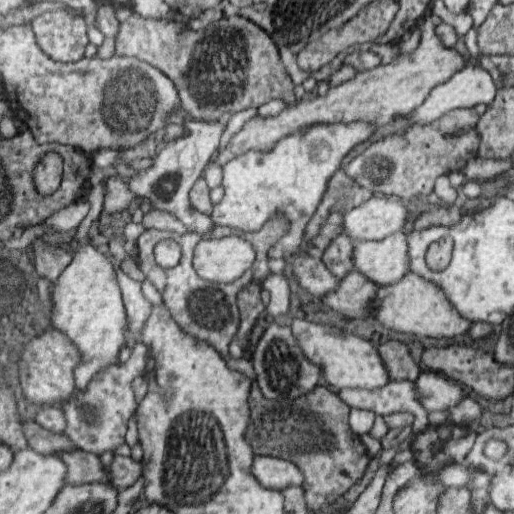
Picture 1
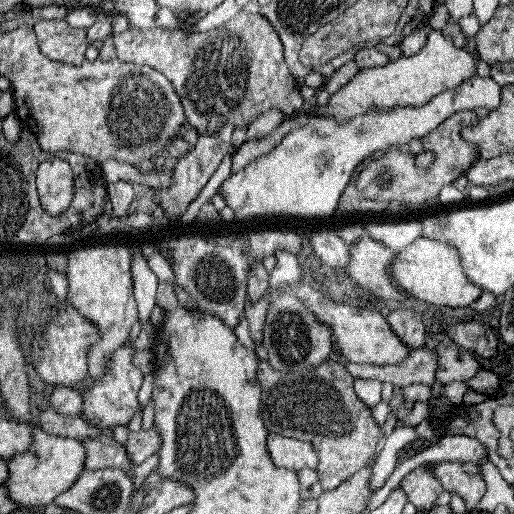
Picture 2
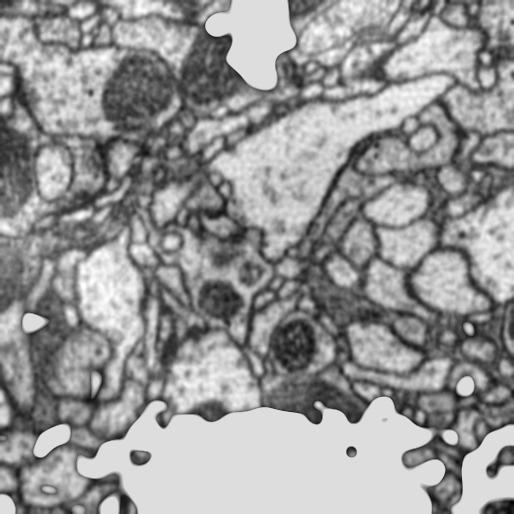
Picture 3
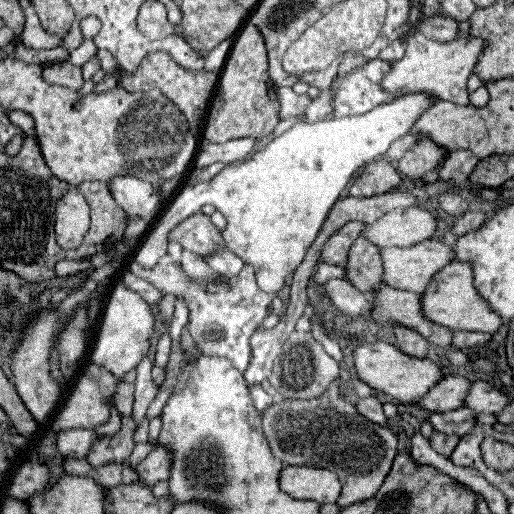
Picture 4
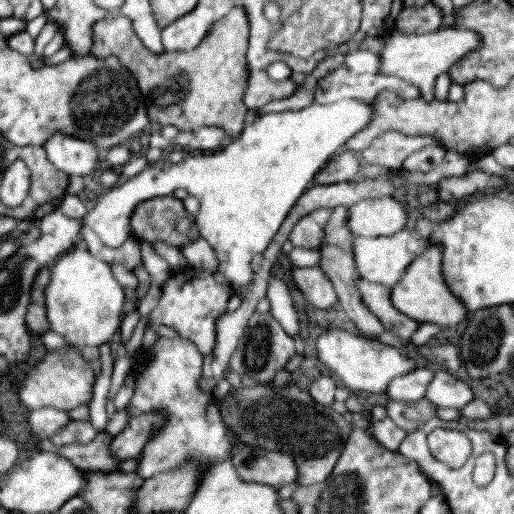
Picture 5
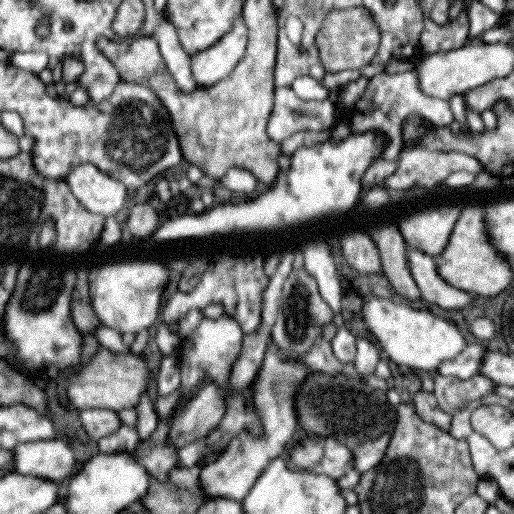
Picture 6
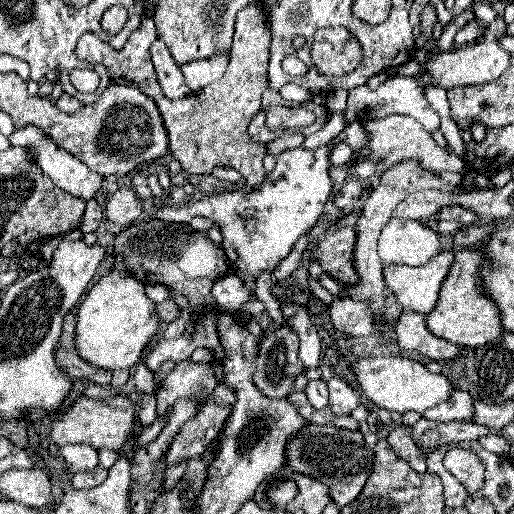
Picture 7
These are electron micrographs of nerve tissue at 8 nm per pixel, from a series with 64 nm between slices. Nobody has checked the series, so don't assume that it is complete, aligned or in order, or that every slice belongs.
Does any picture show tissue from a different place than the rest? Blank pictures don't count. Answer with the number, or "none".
none

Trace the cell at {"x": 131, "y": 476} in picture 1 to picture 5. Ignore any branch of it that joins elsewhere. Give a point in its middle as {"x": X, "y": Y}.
{"x": 128, "y": 446}

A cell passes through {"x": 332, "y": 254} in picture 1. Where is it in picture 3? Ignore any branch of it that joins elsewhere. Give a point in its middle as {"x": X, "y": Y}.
{"x": 358, "y": 244}

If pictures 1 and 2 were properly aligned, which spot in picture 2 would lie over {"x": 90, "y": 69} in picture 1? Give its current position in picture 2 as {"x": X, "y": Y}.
{"x": 94, "y": 75}

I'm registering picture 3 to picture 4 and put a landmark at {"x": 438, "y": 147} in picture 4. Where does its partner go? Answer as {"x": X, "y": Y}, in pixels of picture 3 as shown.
{"x": 445, "y": 127}

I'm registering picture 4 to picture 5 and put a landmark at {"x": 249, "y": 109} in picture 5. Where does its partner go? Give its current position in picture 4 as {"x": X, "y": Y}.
{"x": 276, "y": 124}

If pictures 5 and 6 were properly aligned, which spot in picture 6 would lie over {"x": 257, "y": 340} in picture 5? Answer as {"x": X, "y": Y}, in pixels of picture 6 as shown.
{"x": 296, "y": 310}

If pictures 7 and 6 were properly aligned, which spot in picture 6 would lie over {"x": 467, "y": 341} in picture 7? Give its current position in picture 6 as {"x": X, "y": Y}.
{"x": 487, "y": 289}

